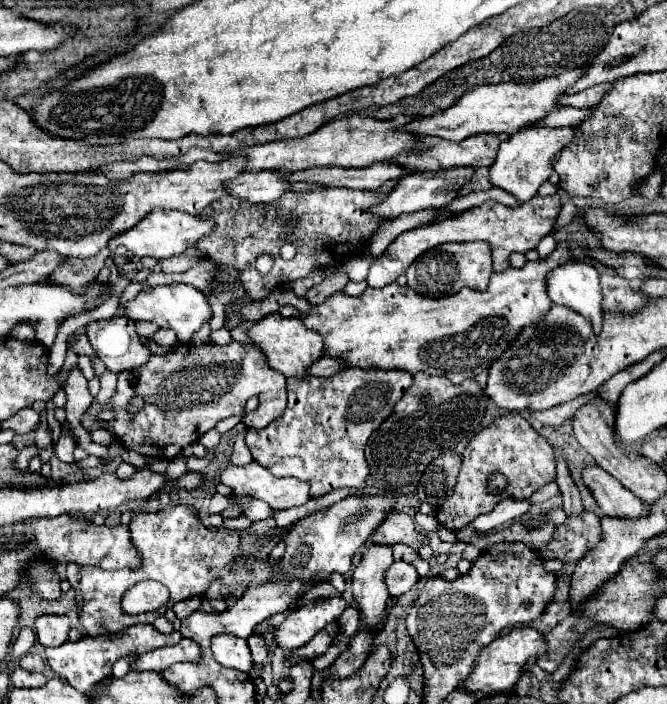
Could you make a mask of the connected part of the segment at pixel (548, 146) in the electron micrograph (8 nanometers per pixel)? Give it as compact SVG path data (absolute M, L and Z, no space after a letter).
M526 128L520 132L514 132L506 142L500 144L498 156L494 164L490 166L490 182L496 188L506 190L512 194L518 202L530 200L542 182L548 180L552 174L552 158L566 146L572 136L572 128Z

